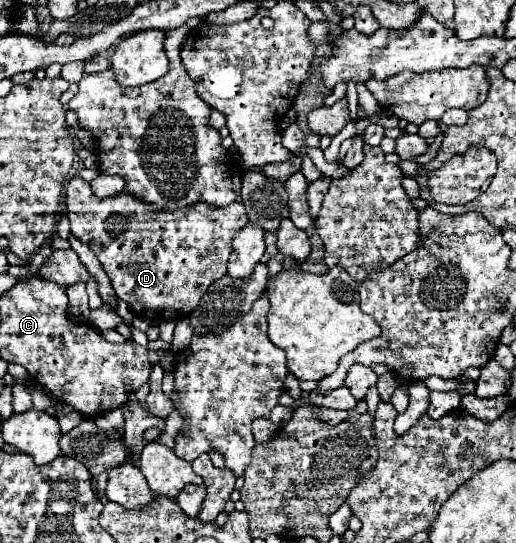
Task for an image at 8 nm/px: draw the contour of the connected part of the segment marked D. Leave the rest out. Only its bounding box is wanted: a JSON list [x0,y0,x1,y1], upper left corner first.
[65,177,249,321]

